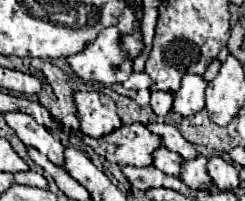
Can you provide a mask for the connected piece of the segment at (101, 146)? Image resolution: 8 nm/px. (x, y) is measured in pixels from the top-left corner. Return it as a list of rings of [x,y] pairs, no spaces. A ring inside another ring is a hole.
[[[143,123],[121,125],[109,135],[93,139],[89,135],[79,133],[79,139],[93,147],[93,151],[105,157],[111,163],[119,165],[133,165],[133,167],[147,167],[153,163],[151,153],[161,145],[161,139],[147,131]]]

